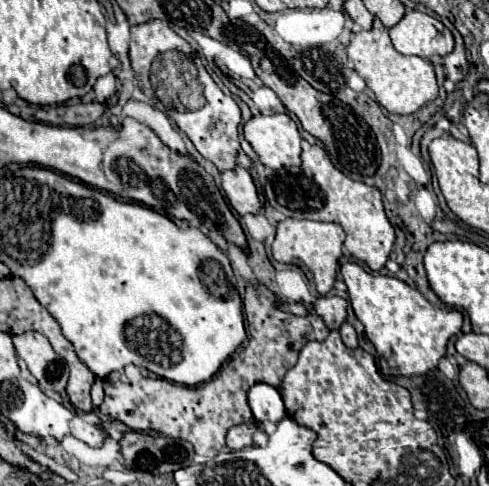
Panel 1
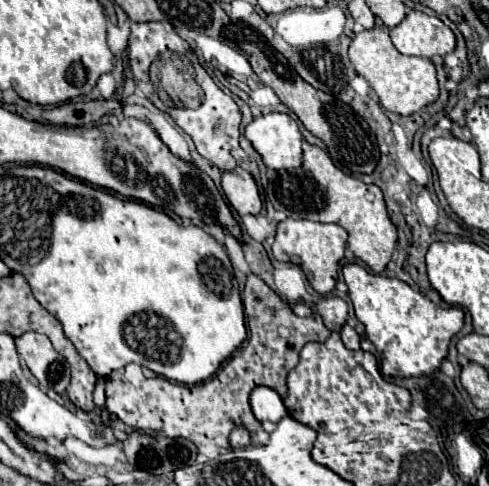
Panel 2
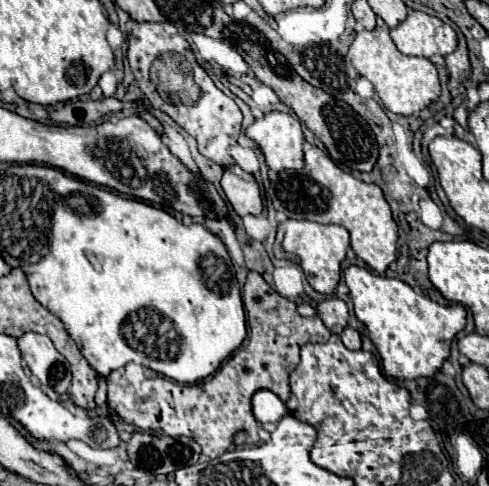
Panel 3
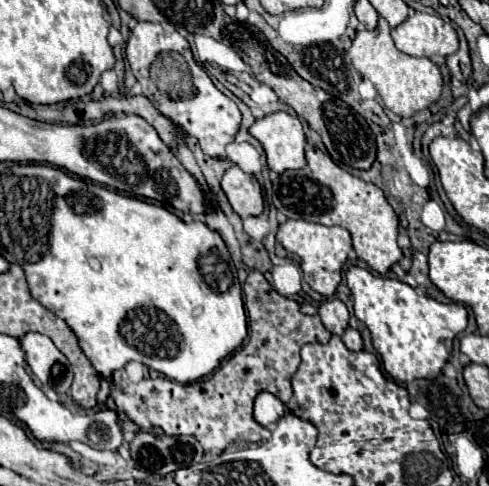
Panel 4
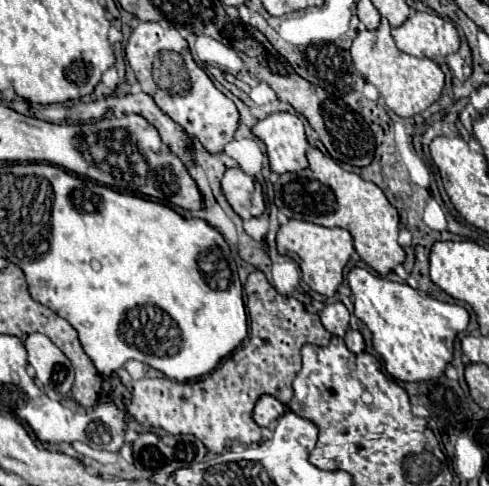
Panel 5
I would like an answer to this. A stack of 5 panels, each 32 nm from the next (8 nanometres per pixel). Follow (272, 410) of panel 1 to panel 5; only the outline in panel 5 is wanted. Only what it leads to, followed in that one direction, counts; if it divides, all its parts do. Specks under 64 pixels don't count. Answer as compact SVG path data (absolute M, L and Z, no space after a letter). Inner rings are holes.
M262 394L254 406L254 422L258 426L268 426L270 422L278 420L284 412L286 412L286 406L280 400L276 400L270 394Z

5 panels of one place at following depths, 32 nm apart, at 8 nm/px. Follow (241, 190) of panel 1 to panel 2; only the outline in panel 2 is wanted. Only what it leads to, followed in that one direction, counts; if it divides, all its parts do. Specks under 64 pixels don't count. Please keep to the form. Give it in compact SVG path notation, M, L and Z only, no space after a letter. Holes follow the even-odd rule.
M240 166L222 174L222 190L232 204L232 208L240 214L258 214L262 210L262 200L258 194L258 186L254 178Z

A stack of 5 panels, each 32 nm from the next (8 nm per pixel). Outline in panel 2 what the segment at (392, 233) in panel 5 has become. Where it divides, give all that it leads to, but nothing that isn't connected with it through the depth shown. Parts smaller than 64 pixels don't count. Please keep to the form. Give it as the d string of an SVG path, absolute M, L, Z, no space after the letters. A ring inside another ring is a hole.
M308 146L298 170L280 170L270 180L270 202L288 218L308 218L314 222L334 222L348 232L346 246L356 258L368 264L372 272L382 272L392 260L396 248L396 226L390 222L382 192L378 186L368 186L342 170L338 170L328 152L318 146Z

